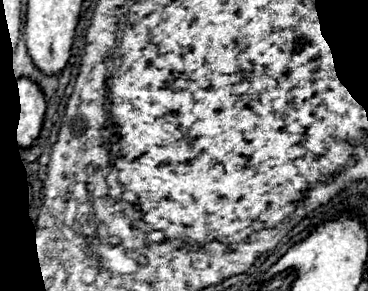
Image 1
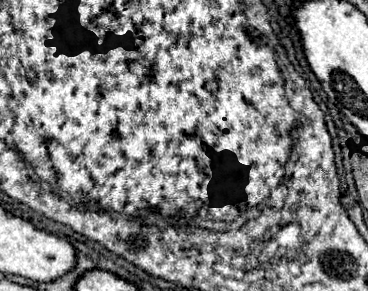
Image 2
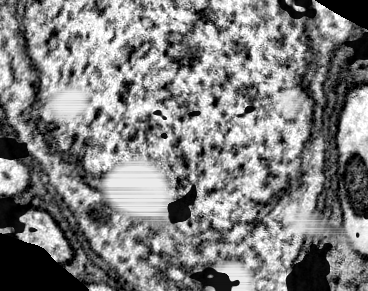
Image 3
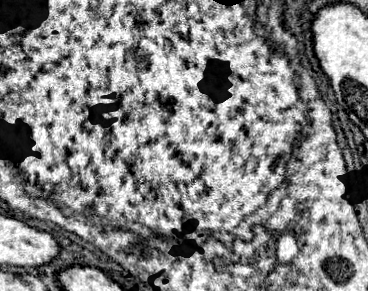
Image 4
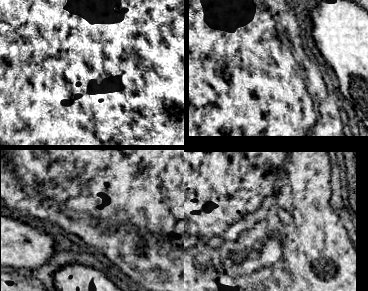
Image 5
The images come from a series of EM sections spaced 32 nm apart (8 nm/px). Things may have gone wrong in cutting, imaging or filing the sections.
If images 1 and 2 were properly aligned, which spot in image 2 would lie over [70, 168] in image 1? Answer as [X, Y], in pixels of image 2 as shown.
[179, 259]

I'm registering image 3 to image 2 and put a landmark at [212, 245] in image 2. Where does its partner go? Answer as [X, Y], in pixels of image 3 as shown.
[162, 248]

